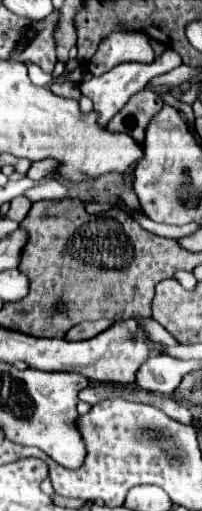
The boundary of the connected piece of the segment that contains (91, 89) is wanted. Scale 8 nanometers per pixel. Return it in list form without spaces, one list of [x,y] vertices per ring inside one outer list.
[[[167,48],[164,53],[162,53],[162,57],[158,57],[158,59],[156,59],[154,63],[150,63],[150,65],[142,65],[142,63],[124,63],[124,65],[118,65],[118,67],[114,67],[112,71],[100,75],[100,77],[92,77],[90,81],[80,83],[80,91],[82,91],[82,93],[90,93],[88,99],[92,99],[92,103],[94,103],[94,111],[98,113],[98,123],[100,123],[100,125],[106,125],[106,123],[124,107],[124,103],[126,103],[134,93],[142,91],[142,89],[150,83],[150,79],[154,79],[156,75],[164,75],[164,73],[176,69],[176,67],[181,64],[182,59],[180,55],[173,49]]]

